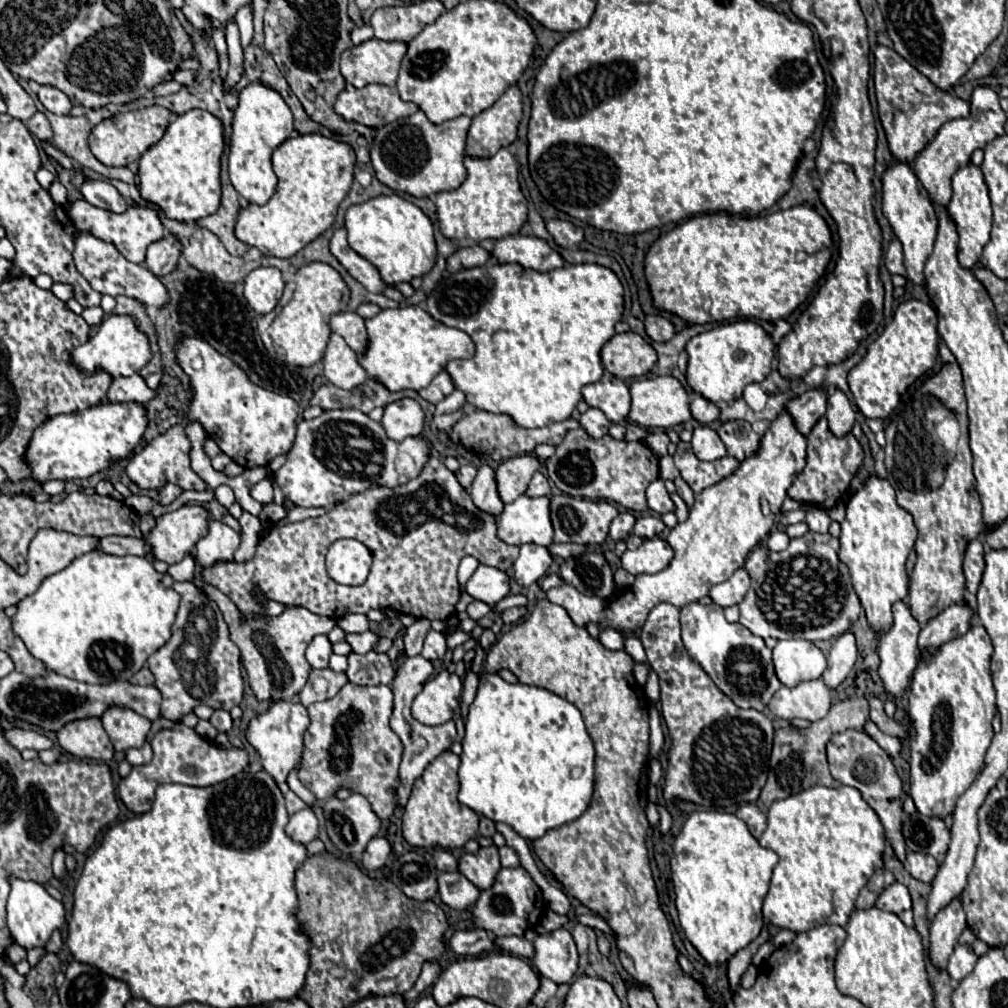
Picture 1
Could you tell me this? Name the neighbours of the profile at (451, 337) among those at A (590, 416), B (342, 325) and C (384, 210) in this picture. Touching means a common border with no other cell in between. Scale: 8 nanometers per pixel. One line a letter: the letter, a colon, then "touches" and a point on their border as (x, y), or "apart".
A: apart
B: touches (366, 337)
C: apart

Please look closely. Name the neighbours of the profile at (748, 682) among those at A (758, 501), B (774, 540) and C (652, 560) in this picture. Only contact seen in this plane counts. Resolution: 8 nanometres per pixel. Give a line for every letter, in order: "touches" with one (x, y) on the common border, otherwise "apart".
A: touches (688, 603)
B: apart
C: apart

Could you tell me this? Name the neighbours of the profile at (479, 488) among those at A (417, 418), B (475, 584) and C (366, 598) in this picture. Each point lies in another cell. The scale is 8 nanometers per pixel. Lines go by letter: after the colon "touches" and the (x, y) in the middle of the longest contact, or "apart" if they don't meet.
A: apart
B: apart
C: touches (479, 508)

